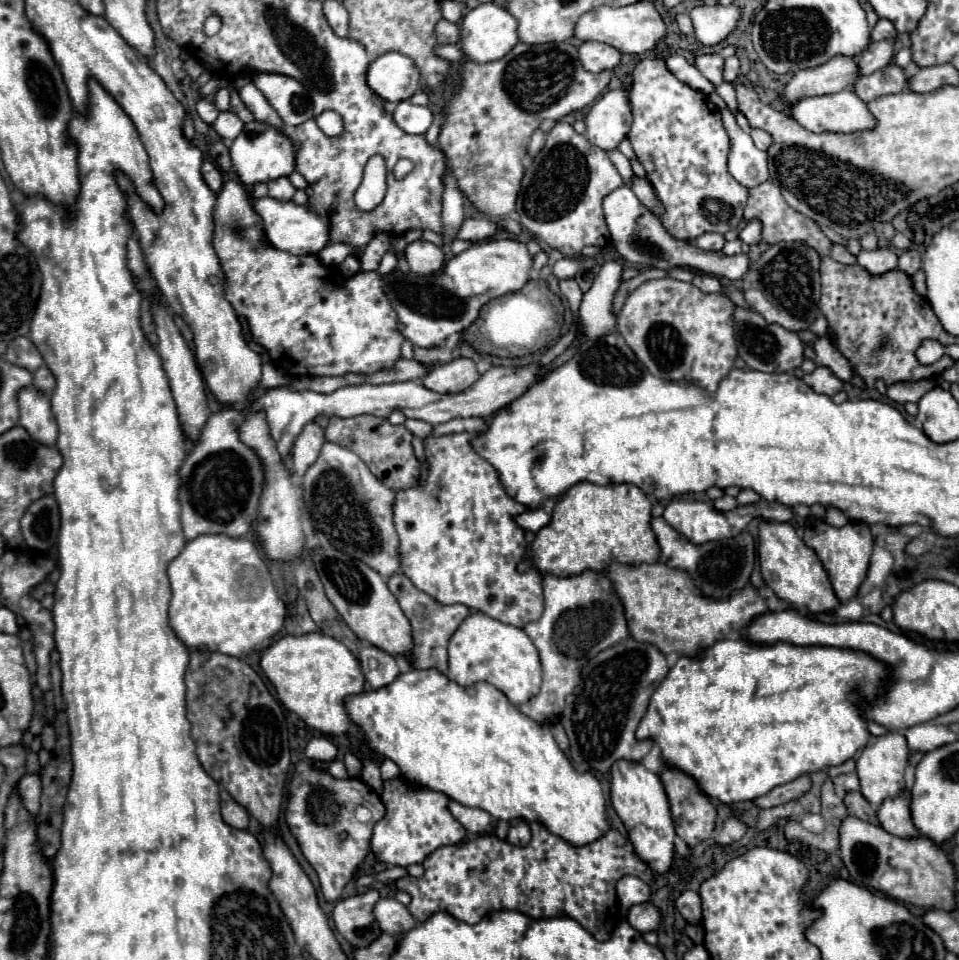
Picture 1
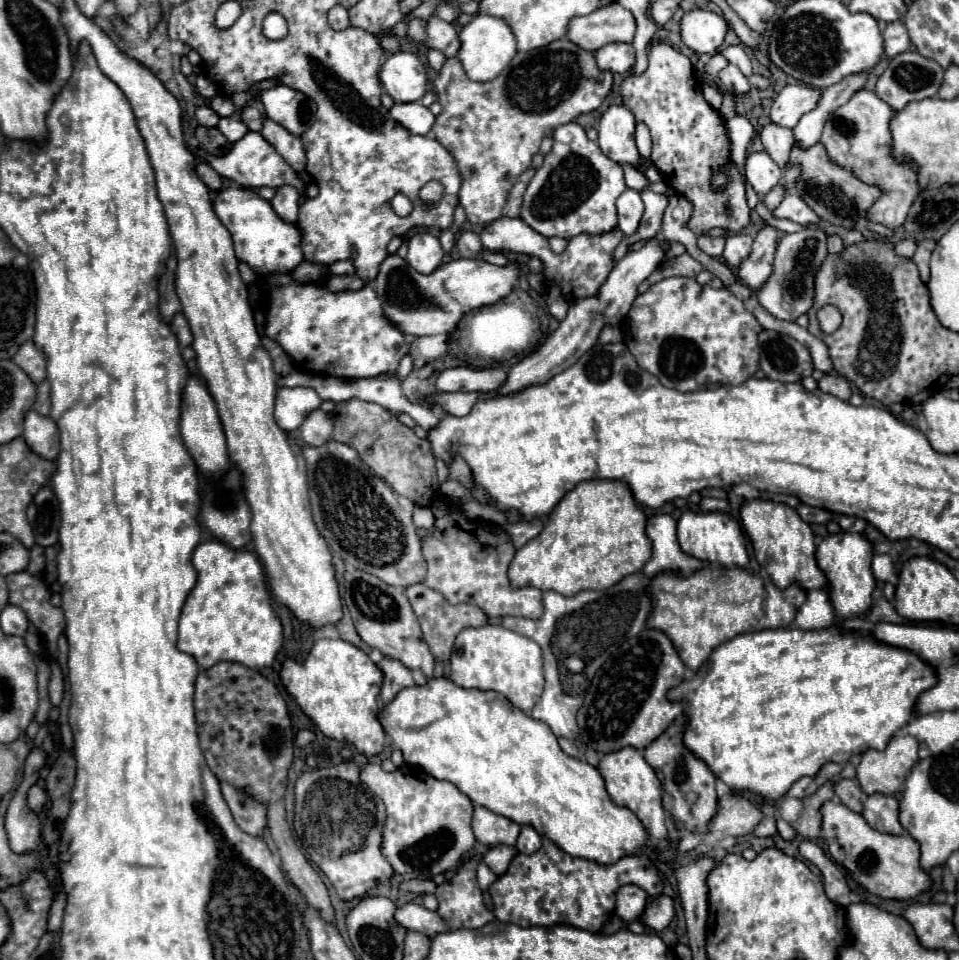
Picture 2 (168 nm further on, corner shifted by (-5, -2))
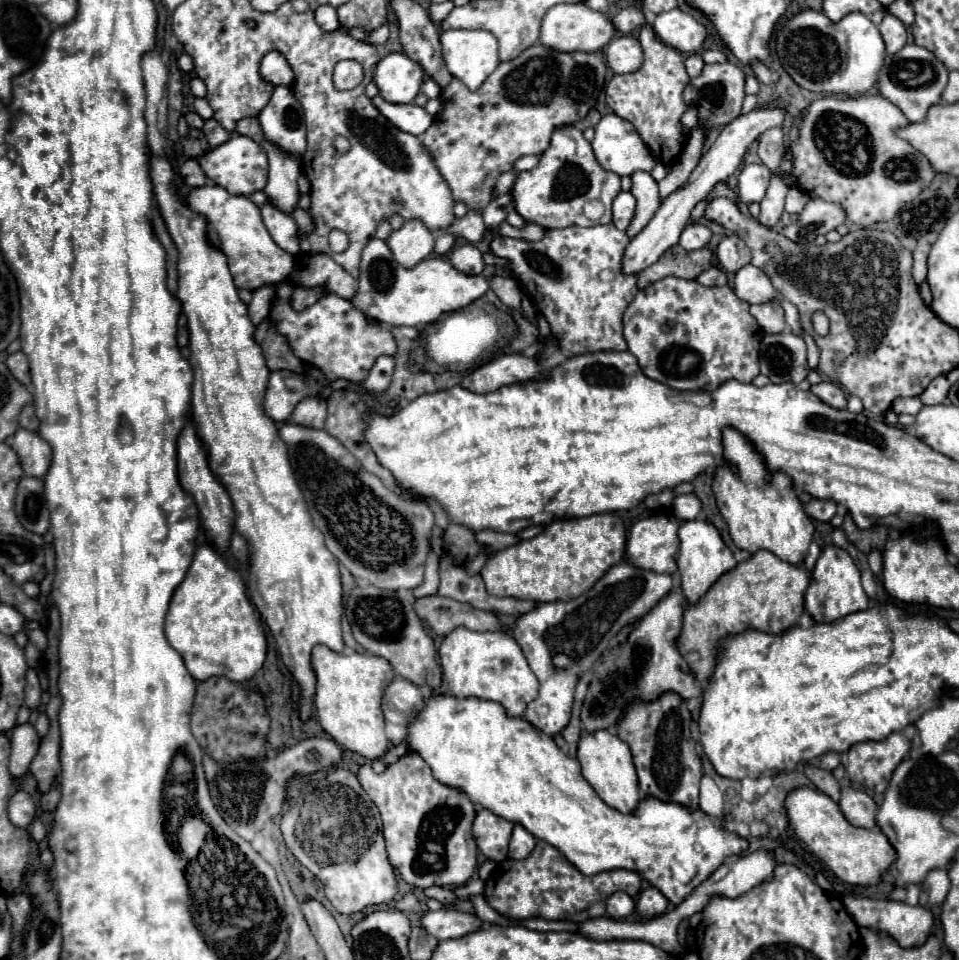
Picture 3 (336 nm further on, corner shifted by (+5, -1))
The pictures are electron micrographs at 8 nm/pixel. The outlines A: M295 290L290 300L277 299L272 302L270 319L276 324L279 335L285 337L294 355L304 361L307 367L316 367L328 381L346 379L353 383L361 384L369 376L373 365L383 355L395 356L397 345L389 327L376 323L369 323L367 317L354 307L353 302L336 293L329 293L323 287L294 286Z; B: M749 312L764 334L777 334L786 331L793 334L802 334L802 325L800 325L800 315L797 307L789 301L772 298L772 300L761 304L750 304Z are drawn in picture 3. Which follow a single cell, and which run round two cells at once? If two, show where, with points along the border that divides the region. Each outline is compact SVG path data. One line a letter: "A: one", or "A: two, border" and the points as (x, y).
A: two, border (326, 293), (309, 306), (301, 309), (295, 309), (290, 304), (290, 300)
B: two, border (780, 299), (780, 305), (784, 311), (785, 325), (789, 330)

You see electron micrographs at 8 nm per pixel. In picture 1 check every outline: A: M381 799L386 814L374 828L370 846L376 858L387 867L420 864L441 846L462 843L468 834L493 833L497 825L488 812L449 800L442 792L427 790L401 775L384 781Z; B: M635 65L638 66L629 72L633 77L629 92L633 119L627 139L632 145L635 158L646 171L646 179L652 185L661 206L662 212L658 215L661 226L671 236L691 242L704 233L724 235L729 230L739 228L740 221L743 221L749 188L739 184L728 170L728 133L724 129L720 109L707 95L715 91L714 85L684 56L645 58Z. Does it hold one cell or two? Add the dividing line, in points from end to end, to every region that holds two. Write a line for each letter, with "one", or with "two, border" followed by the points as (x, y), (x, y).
A: two, border (449, 800), (447, 802), (447, 809), (468, 833)
B: two, border (665, 59), (665, 66), (679, 79), (691, 87), (699, 89), (706, 95)

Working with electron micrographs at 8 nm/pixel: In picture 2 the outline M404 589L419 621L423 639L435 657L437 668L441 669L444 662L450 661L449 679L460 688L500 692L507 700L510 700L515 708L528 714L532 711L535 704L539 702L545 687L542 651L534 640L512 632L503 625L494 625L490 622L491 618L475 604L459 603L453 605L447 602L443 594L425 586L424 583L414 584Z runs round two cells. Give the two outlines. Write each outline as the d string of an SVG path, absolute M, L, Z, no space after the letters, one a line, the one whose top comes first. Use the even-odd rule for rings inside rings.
M424 583L414 584L404 589L419 621L423 639L425 639L435 657L436 665L439 669L441 669L444 662L450 661L455 639L461 630L469 627L478 628L490 623L491 618L479 606L467 603L453 605L445 600L443 594L425 586Z
M491 622L461 630L455 639L450 664L449 679L460 688L500 692L515 708L528 714L539 702L545 687L541 647L527 636Z

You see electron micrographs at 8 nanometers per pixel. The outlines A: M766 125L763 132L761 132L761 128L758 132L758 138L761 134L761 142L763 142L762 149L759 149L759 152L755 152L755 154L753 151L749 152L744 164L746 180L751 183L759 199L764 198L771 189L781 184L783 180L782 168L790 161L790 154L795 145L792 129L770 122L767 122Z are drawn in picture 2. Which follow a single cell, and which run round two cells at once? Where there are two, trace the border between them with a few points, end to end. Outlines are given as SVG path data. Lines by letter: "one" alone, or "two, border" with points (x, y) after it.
A: two, border (761, 149), (771, 159), (781, 169)

